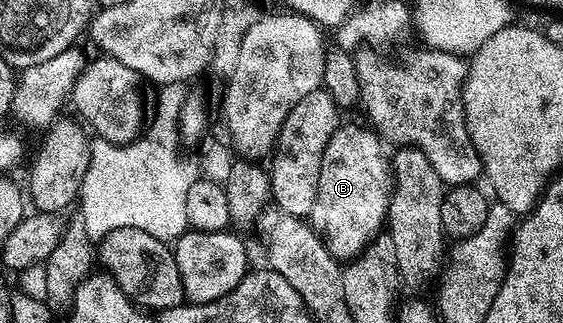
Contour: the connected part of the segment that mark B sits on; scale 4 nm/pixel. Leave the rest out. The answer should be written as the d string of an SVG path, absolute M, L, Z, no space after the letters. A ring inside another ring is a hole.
M344 123L325 146L324 157L321 158L320 182L317 186L316 205L309 217L316 232L327 243L327 249L340 262L350 261L359 255L371 240L378 235L386 225L387 211L391 201L391 166L388 153L383 153L385 144L370 127L358 128L355 124Z

